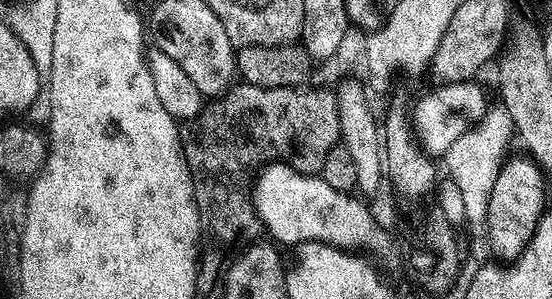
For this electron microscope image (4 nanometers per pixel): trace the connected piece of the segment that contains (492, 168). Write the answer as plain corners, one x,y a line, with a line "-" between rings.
487,112
478,119
475,125
462,133
456,140
456,144
452,144
452,148
448,148
448,152
444,156
447,170
445,173
450,180
455,182
456,187
460,188
461,195
464,196
465,221
470,222
471,232
478,234
478,238
471,240
470,250
468,246
468,257
462,263
460,278
463,283
471,282
472,276
476,276
478,268
491,261
490,243
486,241
485,237
482,237
486,232
488,196
492,196
492,184
496,184
496,176
507,157
506,145
510,142
510,134
512,138
514,133
514,124
511,122
509,114

